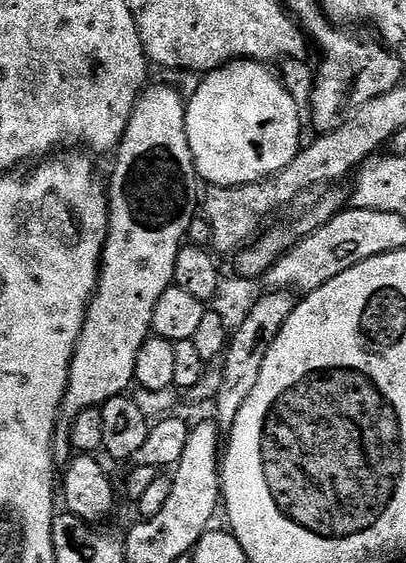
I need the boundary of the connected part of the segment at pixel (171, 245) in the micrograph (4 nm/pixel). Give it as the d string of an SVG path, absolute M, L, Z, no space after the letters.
M155 85L144 88L139 95L139 100L135 103L135 110L131 112L129 119L129 127L125 131L122 141L119 143L119 148L114 154L115 170L111 173L111 185L109 181L109 212L107 215L107 237L106 243L103 245L103 257L100 261L99 280L96 283L95 294L91 296L88 303L86 317L83 320L82 331L78 337L78 342L75 345L73 359L70 363L69 383L65 395L62 397L62 403L59 407L59 415L55 423L55 440L53 442L53 457L56 462L63 463L68 460L71 448L71 425L81 411L101 407L111 398L122 396L131 387L135 378L137 351L141 349L143 342L151 333L151 323L153 311L156 309L157 299L164 294L168 287L174 284L176 271L176 259L181 250L185 238L187 236L187 228L192 217L197 213L197 193L195 197L195 185L197 186L197 174L195 172L195 160L191 154L189 147L189 139L187 138L187 106L184 96L178 88L170 89L167 85Z

